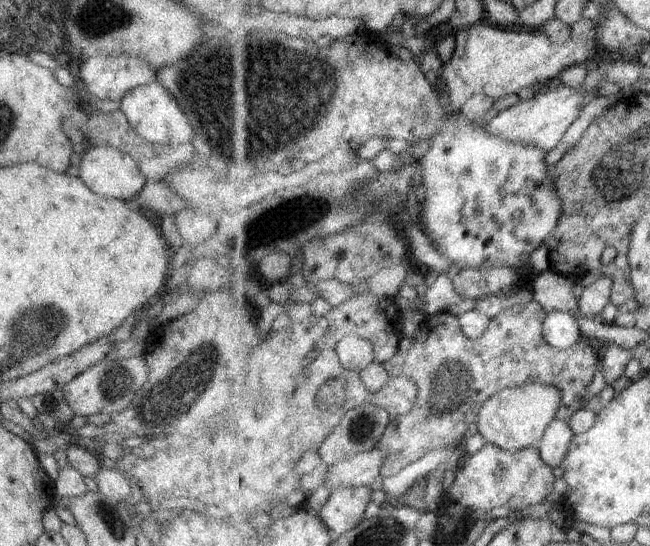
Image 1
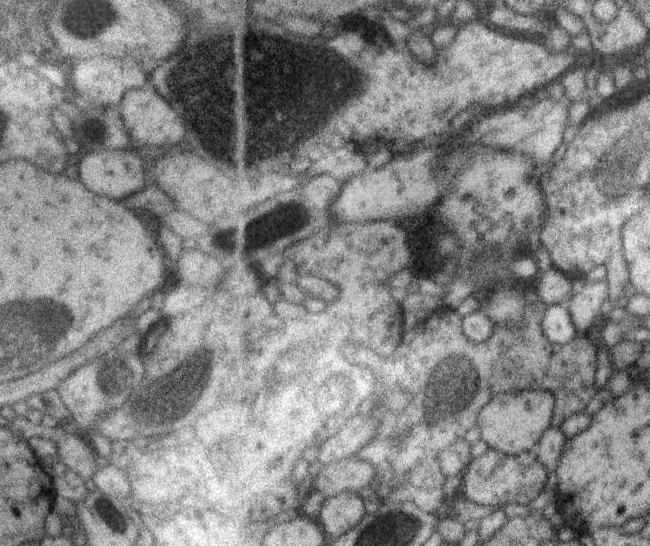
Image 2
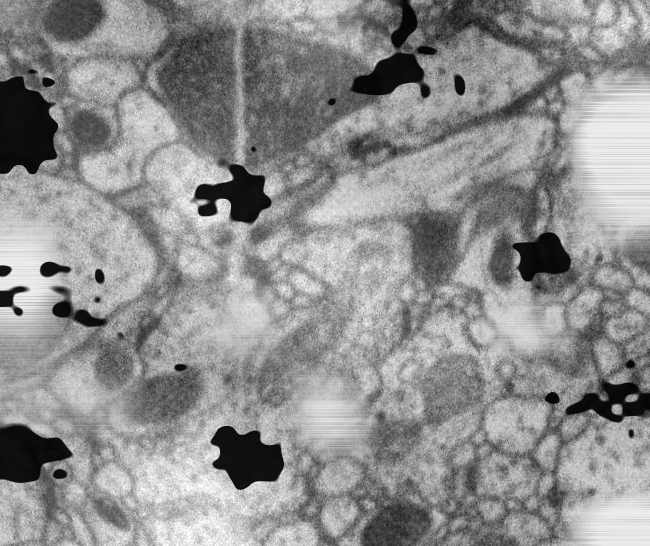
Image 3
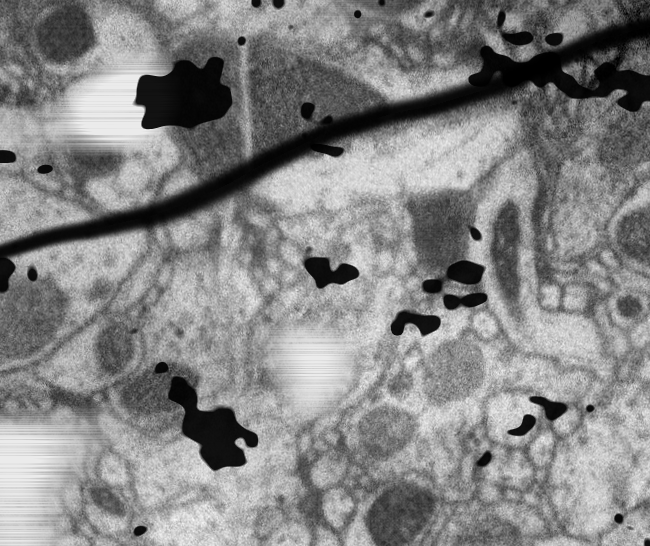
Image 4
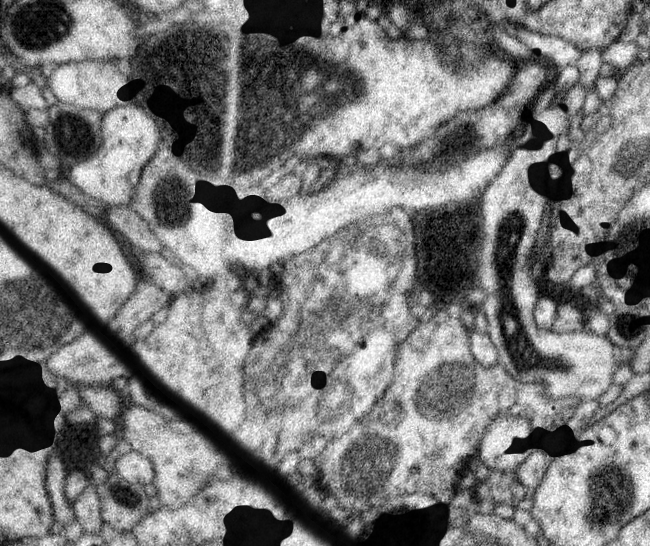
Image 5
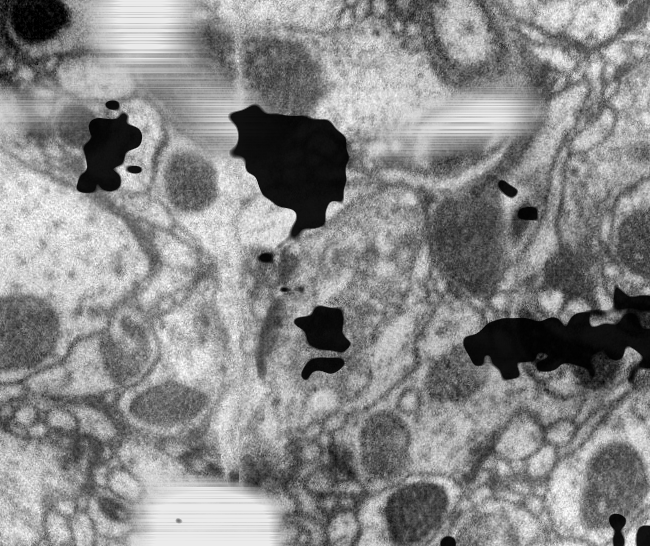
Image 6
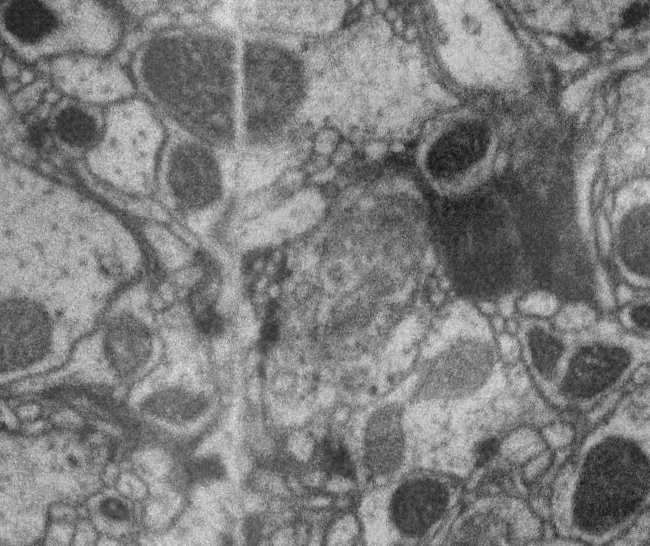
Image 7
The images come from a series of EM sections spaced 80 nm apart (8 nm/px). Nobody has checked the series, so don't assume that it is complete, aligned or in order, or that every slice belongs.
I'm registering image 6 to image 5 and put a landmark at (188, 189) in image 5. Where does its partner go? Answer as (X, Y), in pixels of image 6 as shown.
(203, 172)

